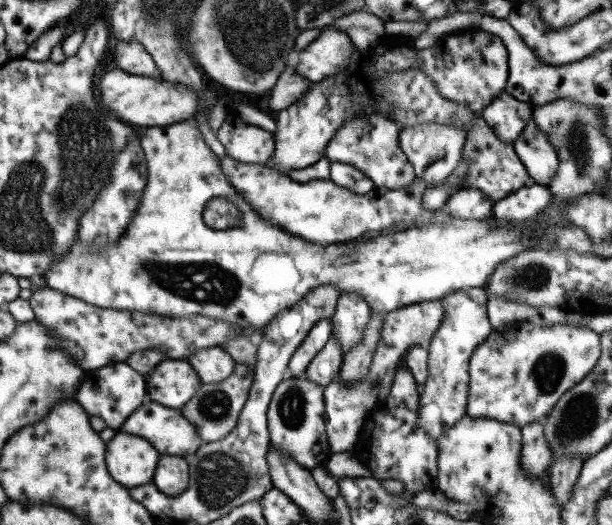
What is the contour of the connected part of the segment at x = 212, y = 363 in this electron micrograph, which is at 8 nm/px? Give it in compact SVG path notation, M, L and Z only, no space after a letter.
M221 347L201 348L187 358L202 384L225 381L233 373L234 360Z

